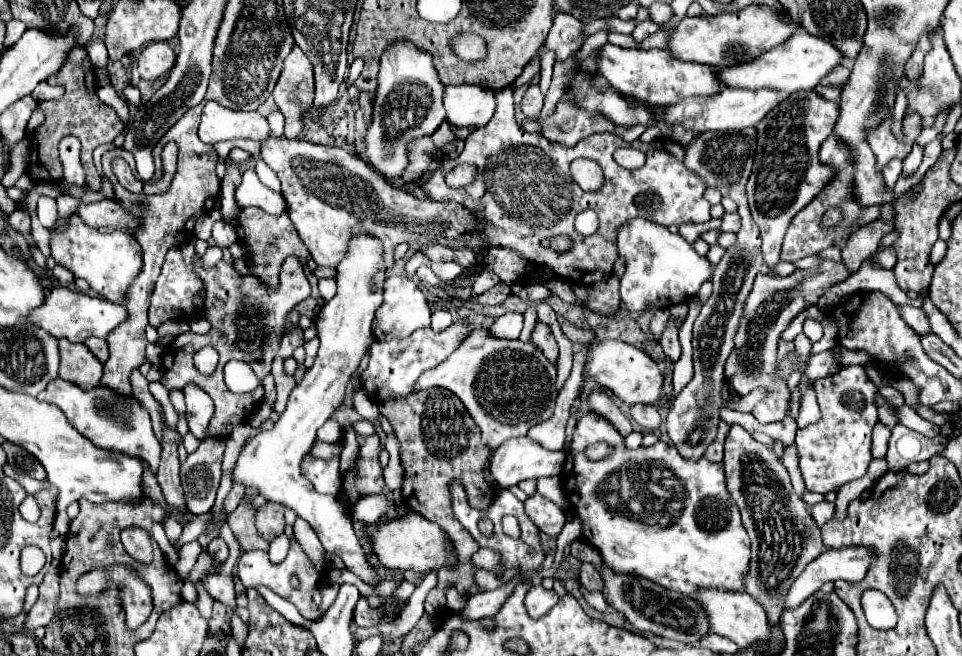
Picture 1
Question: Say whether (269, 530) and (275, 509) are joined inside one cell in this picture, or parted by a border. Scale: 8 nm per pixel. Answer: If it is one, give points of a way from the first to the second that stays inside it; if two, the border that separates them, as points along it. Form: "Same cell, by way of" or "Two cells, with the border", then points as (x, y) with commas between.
Same cell, by way of (267, 521)

